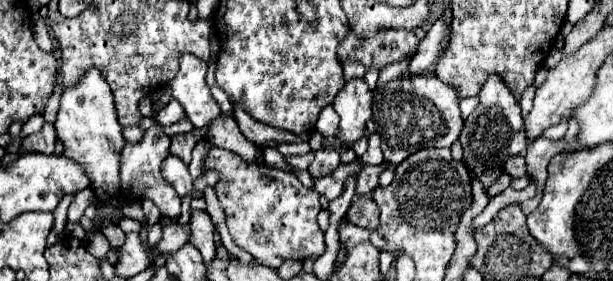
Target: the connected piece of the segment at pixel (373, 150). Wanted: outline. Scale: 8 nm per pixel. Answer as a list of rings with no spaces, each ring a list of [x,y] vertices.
[[[371,134],[369,136],[369,150],[363,154],[363,160],[361,160],[365,166],[379,166],[383,164],[383,152],[381,152],[381,146],[379,146],[379,134]]]

